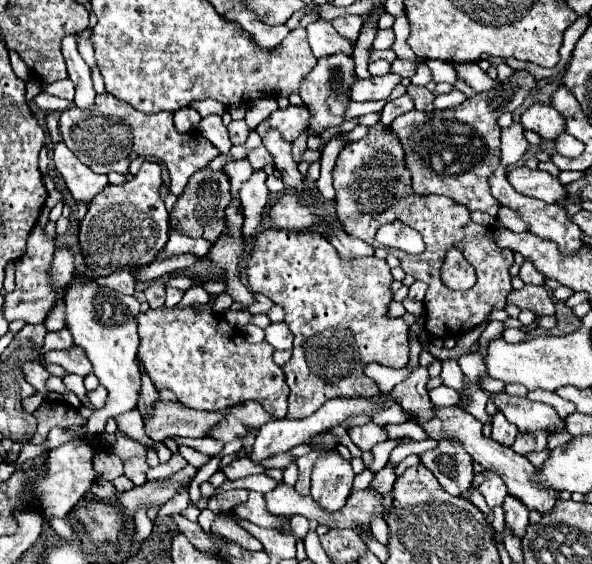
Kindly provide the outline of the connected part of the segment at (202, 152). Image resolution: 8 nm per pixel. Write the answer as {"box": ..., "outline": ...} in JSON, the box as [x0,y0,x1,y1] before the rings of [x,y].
{"box":[60,94,220,196],"outline":[[[102,94],[96,98],[94,108],[80,110],[76,106],[64,110],[60,114],[60,134],[64,144],[98,174],[126,174],[130,168],[130,162],[138,156],[154,156],[164,162],[168,174],[170,174],[170,190],[172,194],[180,196],[188,178],[202,170],[210,160],[214,160],[220,152],[200,136],[198,130],[192,130],[188,134],[180,134],[174,126],[172,112],[158,112],[158,114],[144,114],[134,110],[124,100],[118,100],[110,94]]]}

